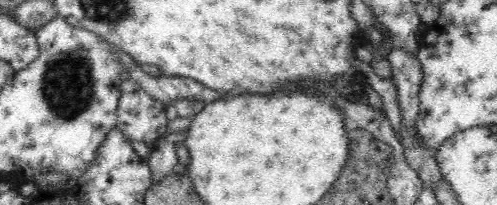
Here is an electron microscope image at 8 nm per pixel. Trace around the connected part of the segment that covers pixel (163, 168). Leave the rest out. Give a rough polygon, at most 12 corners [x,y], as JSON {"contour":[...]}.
{"contour":[[187,128],[172,132],[147,159],[152,184],[171,177],[178,165],[176,143]]}

